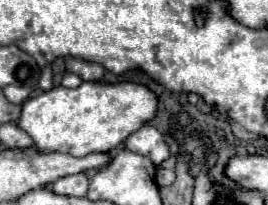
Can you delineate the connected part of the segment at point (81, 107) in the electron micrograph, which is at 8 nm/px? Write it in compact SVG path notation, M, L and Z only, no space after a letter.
M83 81L75 89L59 85L27 99L17 125L33 137L35 147L41 151L63 151L83 157L93 151L111 151L121 145L131 133L157 115L157 107L159 97L143 83L119 81L111 85Z

